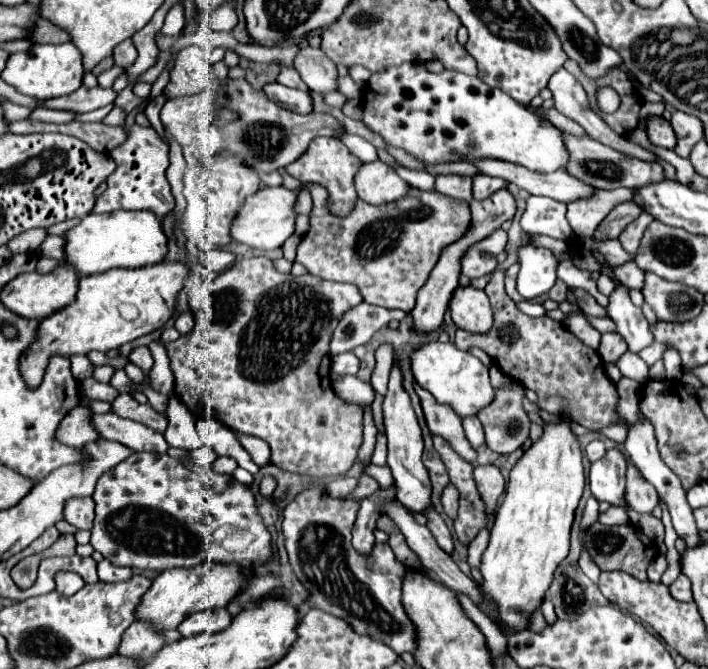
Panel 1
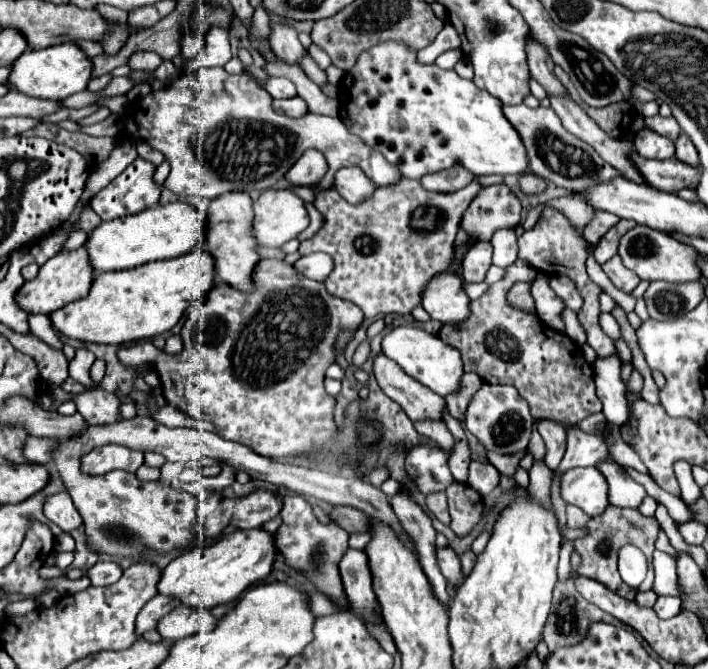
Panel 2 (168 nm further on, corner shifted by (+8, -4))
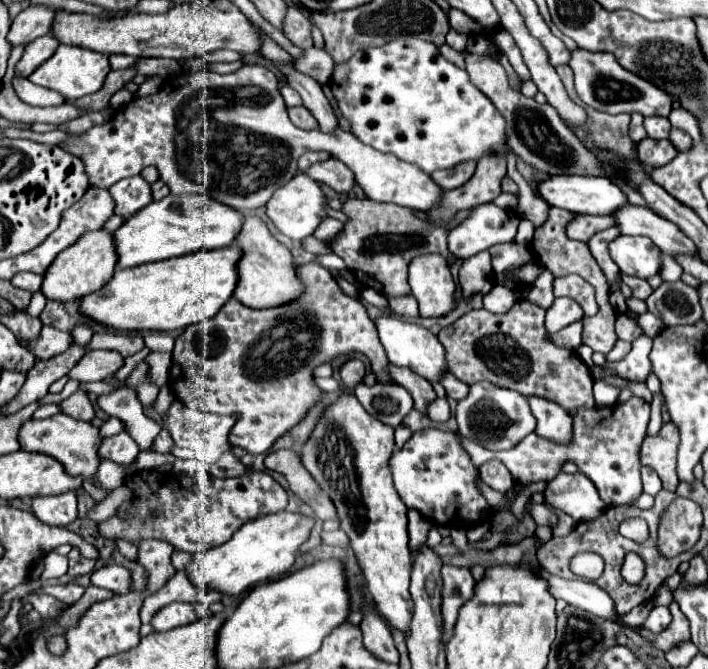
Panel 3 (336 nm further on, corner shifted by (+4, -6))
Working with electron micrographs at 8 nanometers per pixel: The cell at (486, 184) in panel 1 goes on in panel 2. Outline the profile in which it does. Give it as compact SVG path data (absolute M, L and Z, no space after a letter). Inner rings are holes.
M491 185L483 187L467 213L463 213L463 229L469 237L477 237L479 241L489 241L491 235L501 227L515 227L519 223L521 203L517 195L507 185Z

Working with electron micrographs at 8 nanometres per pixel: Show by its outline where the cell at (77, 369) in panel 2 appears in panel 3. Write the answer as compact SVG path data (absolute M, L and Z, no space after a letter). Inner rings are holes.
M79 323L79 325L75 325L75 329L73 329L71 335L77 339L79 345L83 345L93 335L93 329L89 325L85 325L85 323Z

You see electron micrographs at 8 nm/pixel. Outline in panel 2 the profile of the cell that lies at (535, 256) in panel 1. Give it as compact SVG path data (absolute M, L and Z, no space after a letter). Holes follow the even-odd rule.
M537 271L535 279L529 281L531 285L531 295L535 299L535 307L537 307L537 315L543 323L547 323L553 329L563 329L563 321L559 317L559 313L563 311L563 303L559 301L559 297L555 297L553 289L549 287L549 275L545 271Z

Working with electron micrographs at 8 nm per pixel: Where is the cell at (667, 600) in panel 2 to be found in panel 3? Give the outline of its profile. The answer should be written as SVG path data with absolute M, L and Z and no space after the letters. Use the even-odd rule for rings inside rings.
M655 605L653 611L649 613L647 621L643 623L643 629L647 629L647 631L653 633L653 635L657 635L657 633L665 631L669 623L671 623L671 613L667 611L667 607L659 607L659 605Z

